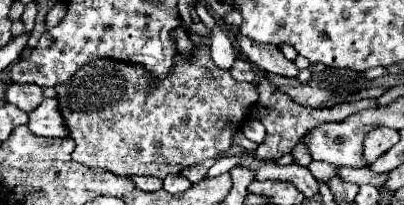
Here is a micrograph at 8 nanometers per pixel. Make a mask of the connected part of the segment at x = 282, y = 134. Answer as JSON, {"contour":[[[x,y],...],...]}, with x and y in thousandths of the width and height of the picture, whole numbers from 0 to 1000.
{"contour":[[[661,371],[641,410],[641,507],[661,517],[666,556],[646,585],[651,615],[661,615],[661,683],[641,702],[641,722],[631,732],[631,761],[636,771],[676,771],[676,780],[696,771],[700,751],[715,751],[730,722],[730,702],[775,615],[795,615],[795,595],[839,595],[844,576],[859,576],[864,556],[938,517],[928,478],[903,478],[903,488],[889,488],[889,498],[854,498],[854,507],[839,507],[839,517],[824,517],[824,527],[755,527],[745,507],[730,507],[710,459],[696,459],[686,429],[676,429]]]}

